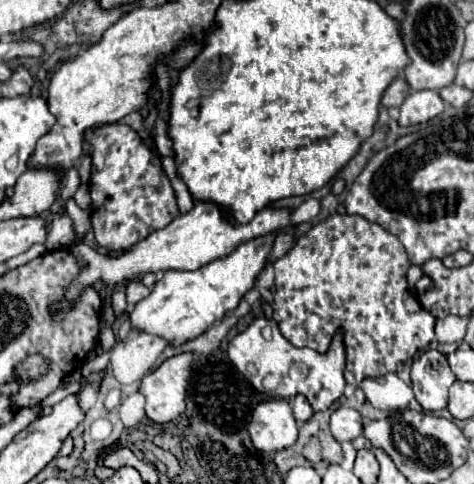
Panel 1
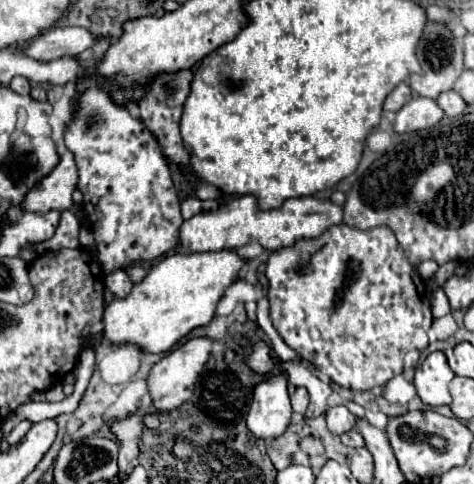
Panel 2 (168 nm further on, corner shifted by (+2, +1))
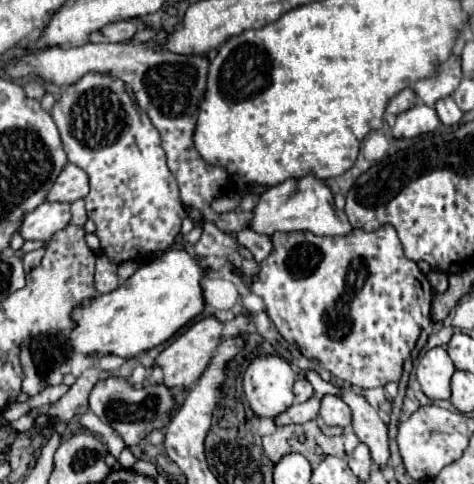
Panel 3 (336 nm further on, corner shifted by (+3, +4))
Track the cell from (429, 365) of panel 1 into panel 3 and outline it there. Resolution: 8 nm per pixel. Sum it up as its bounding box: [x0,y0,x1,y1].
[416,348,454,400]

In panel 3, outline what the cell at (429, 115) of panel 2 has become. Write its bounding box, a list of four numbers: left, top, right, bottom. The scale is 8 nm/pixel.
[392,102,440,140]

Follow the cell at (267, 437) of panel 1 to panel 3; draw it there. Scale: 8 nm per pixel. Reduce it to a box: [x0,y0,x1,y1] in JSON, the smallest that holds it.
[244,354,296,418]

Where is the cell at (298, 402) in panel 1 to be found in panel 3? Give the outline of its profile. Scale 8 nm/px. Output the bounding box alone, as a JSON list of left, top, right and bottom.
[294,378,314,402]

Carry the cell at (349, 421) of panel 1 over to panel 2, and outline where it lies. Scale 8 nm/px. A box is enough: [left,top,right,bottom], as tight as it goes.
[327,405,357,435]

